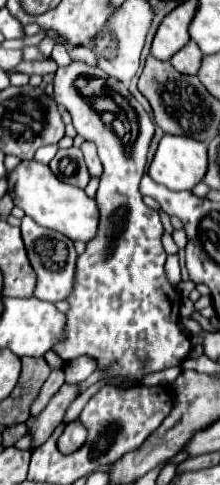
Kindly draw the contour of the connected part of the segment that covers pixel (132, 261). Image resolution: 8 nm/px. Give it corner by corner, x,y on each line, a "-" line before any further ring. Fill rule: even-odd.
72,61
68,67
60,67
56,71
54,99
58,105
64,105
70,111
78,135
96,143
98,157
104,165
100,187
96,191
96,203
100,205
98,235
86,245
86,253
78,257
76,285
72,295
68,297
70,311
66,315
68,317
66,341
58,343
54,351
64,361
76,359
80,355
92,355
96,357
98,367
110,367
106,377
132,377
134,383
140,383
140,379
148,373
164,371
168,367
180,365
180,361
190,351
190,341
178,327
180,295
164,275
166,253
160,241
164,229
158,213
142,201
142,193
138,191
140,179
146,169
150,141
154,137
156,127
150,115
130,95
128,87
122,81
106,77
100,69
94,69
82,61
-
86,83
104,83
104,87
100,89
100,93
86,95

